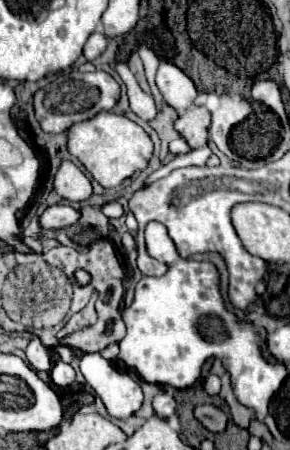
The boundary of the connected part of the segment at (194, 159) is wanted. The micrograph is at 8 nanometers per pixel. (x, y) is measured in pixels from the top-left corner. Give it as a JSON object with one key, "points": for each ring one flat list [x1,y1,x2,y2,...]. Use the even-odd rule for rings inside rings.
{"points":[[206,146,206,148,198,148,198,150,192,150,192,152,188,152,188,154,179,154,176,155,168,164,161,165,159,168,159,174,168,175,173,169,178,166,204,166,206,164,206,160,210,158,210,148]]}

